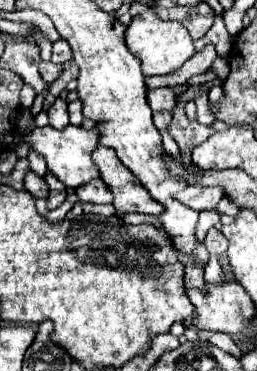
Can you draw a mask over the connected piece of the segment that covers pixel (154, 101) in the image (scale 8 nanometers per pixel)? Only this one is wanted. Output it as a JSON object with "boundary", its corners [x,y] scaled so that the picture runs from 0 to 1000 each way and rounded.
{"boundary":[[[619,237],[572,259],[595,302],[673,302],[689,291],[689,253],[665,237]]]}

